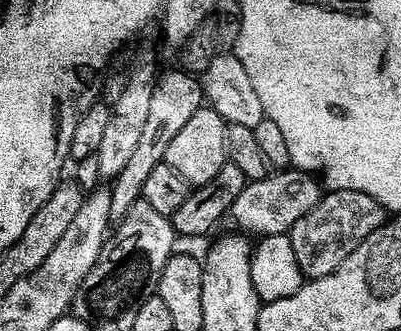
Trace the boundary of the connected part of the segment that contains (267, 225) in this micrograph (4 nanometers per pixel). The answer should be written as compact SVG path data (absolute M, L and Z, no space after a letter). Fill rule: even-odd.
M292 166L284 170L270 171L268 176L250 180L244 190L235 198L231 209L231 220L238 224L245 234L254 232L254 237L280 236L288 233L304 215L308 214L322 200L323 188L312 175Z

